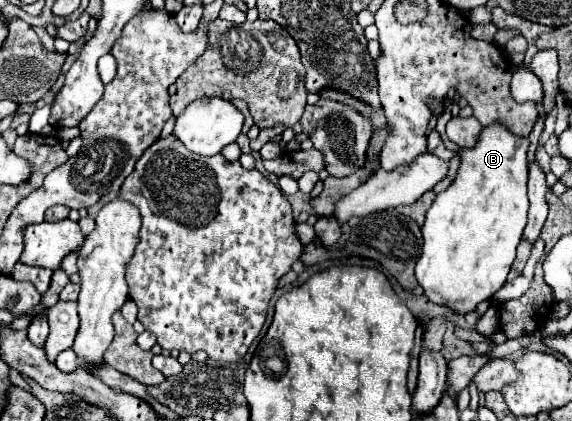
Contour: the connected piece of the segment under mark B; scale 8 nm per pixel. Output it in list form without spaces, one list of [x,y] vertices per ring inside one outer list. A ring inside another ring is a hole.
[[[492,123],[482,131],[476,147],[460,151],[462,163],[454,183],[446,191],[436,195],[432,207],[428,209],[426,221],[420,227],[424,243],[422,243],[422,255],[416,261],[414,275],[418,285],[424,289],[428,301],[442,305],[456,315],[466,315],[476,311],[480,301],[490,299],[506,283],[528,215],[528,197],[526,197],[528,145],[530,145],[528,137],[516,137],[504,125]]]

